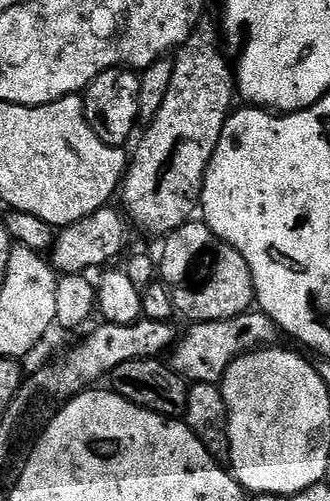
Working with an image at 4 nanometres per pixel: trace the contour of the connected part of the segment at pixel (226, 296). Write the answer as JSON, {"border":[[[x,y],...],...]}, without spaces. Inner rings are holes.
{"border":[[[219,242],[213,251],[214,264],[210,267],[210,276],[203,287],[198,287],[195,291],[190,285],[178,285],[173,288],[174,310],[179,316],[183,315],[187,319],[187,324],[228,321],[232,317],[246,314],[255,306],[254,278],[252,269],[248,269],[248,261],[244,261],[244,257],[240,257],[240,253],[227,243]]]}

